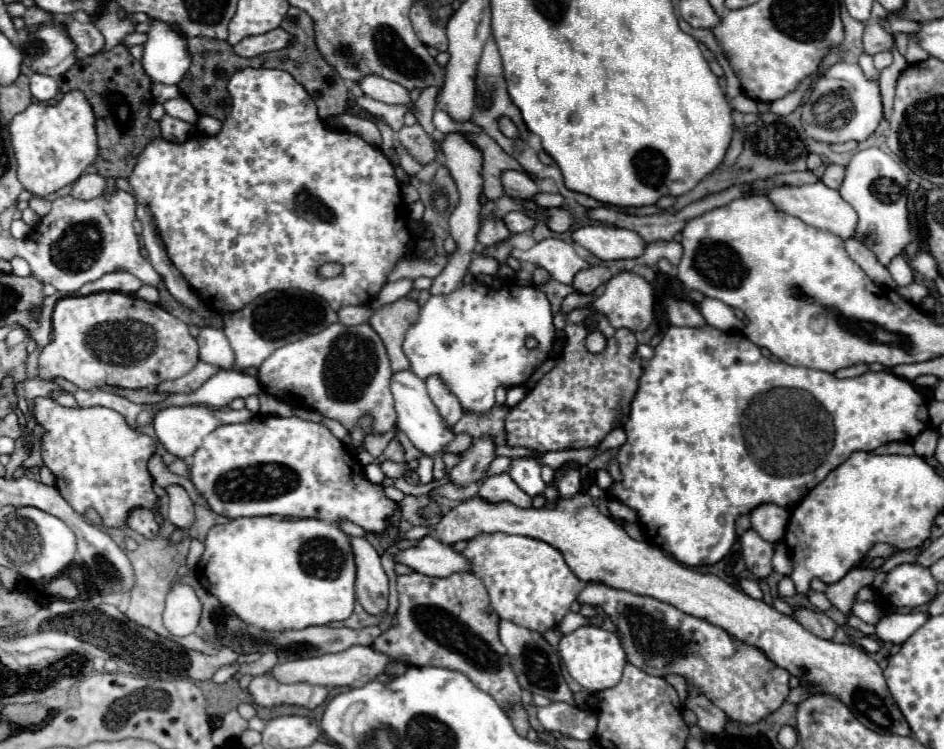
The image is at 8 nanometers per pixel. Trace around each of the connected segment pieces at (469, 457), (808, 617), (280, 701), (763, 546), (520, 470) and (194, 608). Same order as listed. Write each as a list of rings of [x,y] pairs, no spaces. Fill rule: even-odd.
[[[479,437],[475,439],[473,447],[463,455],[463,461],[459,465],[453,467],[451,471],[451,481],[455,481],[457,485],[467,485],[471,481],[477,481],[481,477],[485,477],[485,469],[487,465],[495,459],[495,443],[489,437]]]
[[[797,609],[795,611],[795,619],[813,635],[821,637],[821,639],[833,639],[837,623],[833,619],[829,619],[825,613],[815,613],[811,609]]]
[[[273,673],[253,677],[247,691],[251,693],[255,705],[277,707],[277,705],[299,705],[305,709],[315,709],[327,699],[327,687],[309,683],[279,683]]]
[[[753,529],[745,531],[741,535],[741,553],[745,559],[747,569],[757,577],[757,579],[765,579],[773,573],[773,543],[761,539]],[[745,545],[745,549],[743,549]]]
[[[527,457],[513,459],[509,475],[529,497],[543,495],[547,487],[545,481],[541,479],[541,465],[535,459],[527,459]]]
[[[177,583],[167,595],[163,613],[165,629],[175,637],[187,637],[197,629],[197,617],[201,615],[201,603],[187,585]]]

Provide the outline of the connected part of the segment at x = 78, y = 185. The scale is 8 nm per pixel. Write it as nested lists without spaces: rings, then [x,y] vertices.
[[[93,173],[93,175],[81,175],[73,187],[71,187],[71,195],[77,197],[77,199],[83,199],[83,201],[89,201],[89,199],[97,199],[105,193],[105,187],[107,187],[107,181]]]

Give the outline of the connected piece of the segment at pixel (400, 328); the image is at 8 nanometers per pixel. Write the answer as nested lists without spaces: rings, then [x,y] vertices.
[[[399,299],[375,311],[369,319],[369,325],[377,331],[389,353],[391,369],[395,373],[409,369],[409,359],[403,353],[403,341],[409,327],[417,323],[417,317],[419,317],[417,303],[409,299]]]

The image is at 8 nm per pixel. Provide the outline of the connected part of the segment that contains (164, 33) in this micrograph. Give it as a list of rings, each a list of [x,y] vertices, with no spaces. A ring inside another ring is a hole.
[[[151,21],[149,39],[143,45],[143,69],[155,83],[165,85],[177,85],[189,65],[189,51],[187,51],[187,39],[177,29],[177,25],[169,25],[163,21]]]

